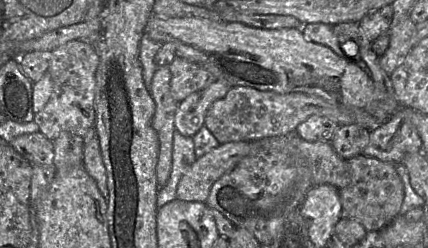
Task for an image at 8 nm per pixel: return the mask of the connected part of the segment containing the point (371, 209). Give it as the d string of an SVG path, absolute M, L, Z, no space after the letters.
M363 154L350 158L346 163L351 182L338 189L342 204L341 218L357 220L366 232L380 231L400 215L404 200L404 186L396 171L396 164L382 162Z

